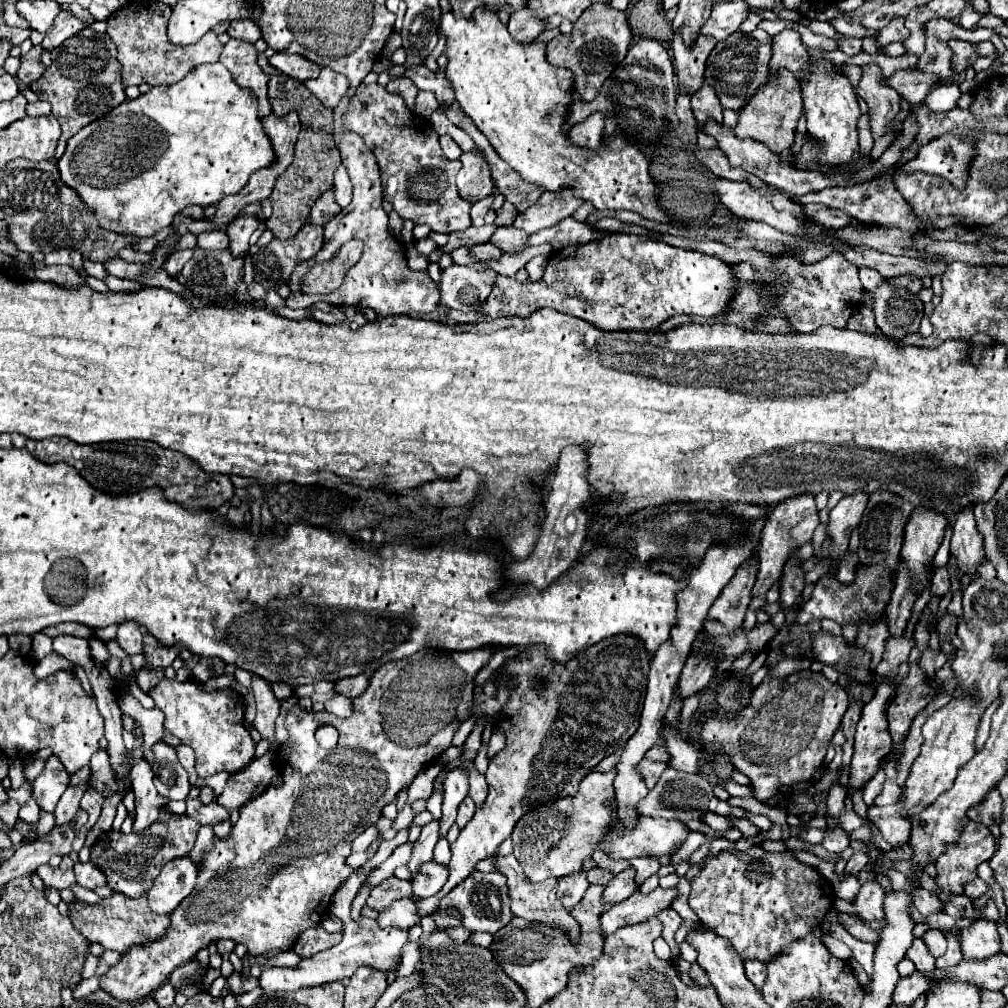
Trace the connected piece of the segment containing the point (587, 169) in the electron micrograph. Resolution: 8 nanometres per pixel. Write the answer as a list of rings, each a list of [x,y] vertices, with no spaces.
[[[476,9],[472,19],[454,19],[452,13],[446,13],[442,17],[442,33],[446,35],[446,55],[450,59],[446,75],[452,81],[456,103],[460,105],[462,113],[474,121],[478,131],[490,141],[500,159],[504,159],[524,181],[534,183],[550,193],[570,189],[574,197],[592,203],[598,211],[632,209],[650,221],[678,225],[678,221],[668,215],[656,201],[656,185],[648,173],[648,161],[644,153],[626,137],[604,135],[604,143],[598,149],[578,147],[570,141],[568,133],[564,131],[564,123],[574,101],[574,77],[568,69],[552,67],[546,61],[546,43],[514,41],[506,25],[500,23],[498,15],[488,9]]]

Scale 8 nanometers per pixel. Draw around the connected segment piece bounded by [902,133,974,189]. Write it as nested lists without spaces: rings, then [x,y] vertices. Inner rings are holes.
[[[950,133],[932,139],[930,143],[920,147],[920,153],[916,159],[902,165],[906,173],[910,171],[922,171],[928,175],[944,177],[958,189],[964,187],[964,181],[968,177],[968,163],[974,157],[974,143],[962,141]]]

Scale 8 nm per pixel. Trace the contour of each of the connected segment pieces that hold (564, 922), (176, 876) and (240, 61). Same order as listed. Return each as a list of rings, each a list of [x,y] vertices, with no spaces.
[[[494,855],[496,863],[494,863],[494,869],[498,873],[502,873],[506,879],[508,879],[508,891],[510,891],[510,909],[514,915],[518,917],[524,917],[524,919],[530,919],[530,921],[540,921],[540,923],[550,923],[552,927],[560,927],[560,929],[566,929],[572,943],[578,941],[578,935],[580,935],[580,927],[576,923],[576,919],[562,907],[562,903],[558,901],[556,897],[556,879],[546,879],[538,885],[532,885],[532,883],[526,883],[524,877],[522,877],[522,869],[518,865],[518,861],[514,859],[514,855]]]
[[[188,857],[172,859],[164,865],[148,891],[150,909],[162,915],[170,915],[180,901],[194,889],[198,877],[198,867]]]
[[[230,39],[224,45],[224,51],[220,55],[220,63],[232,73],[232,79],[236,85],[250,89],[256,99],[258,99],[258,117],[264,119],[266,115],[272,113],[270,103],[268,103],[268,75],[260,69],[256,63],[256,47],[252,43],[240,41],[240,39]]]

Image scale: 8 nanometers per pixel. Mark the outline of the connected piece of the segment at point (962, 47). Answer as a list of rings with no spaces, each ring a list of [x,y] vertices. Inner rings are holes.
[[[960,39],[948,41],[948,47],[952,49],[952,65],[956,65],[956,73],[962,73],[968,65],[972,65],[978,57],[988,57],[994,53],[994,45],[990,41],[984,43],[968,43]]]

